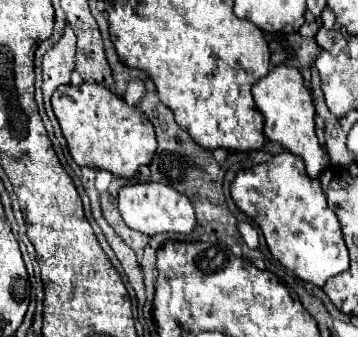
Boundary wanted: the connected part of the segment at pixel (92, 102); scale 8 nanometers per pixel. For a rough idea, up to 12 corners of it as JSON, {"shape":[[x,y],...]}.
{"shape":[[94,82],[60,86],[52,110],[78,166],[130,178],[154,126]]}

